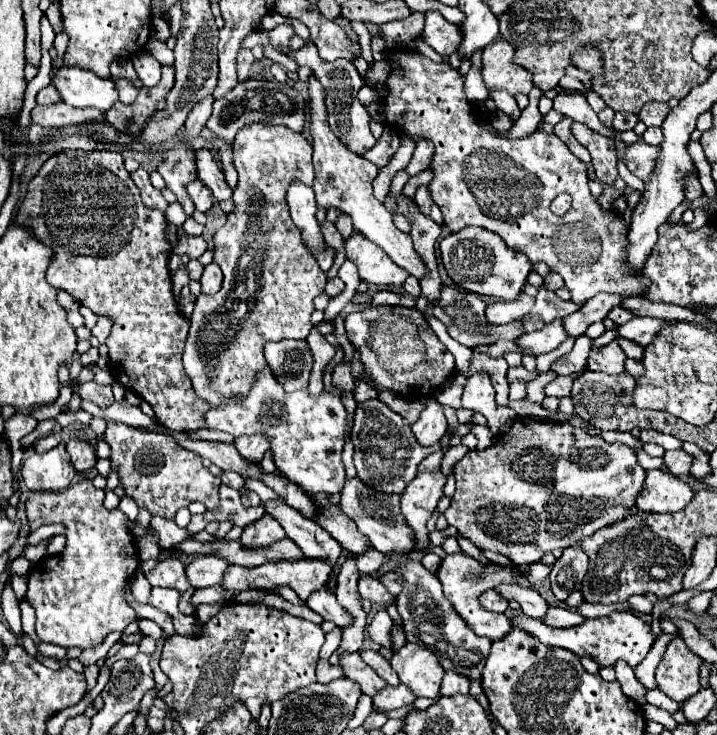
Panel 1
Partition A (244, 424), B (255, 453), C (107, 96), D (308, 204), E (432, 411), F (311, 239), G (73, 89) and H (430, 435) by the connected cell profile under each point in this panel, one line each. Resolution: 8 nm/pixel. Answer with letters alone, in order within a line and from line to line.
A
B
C G
D F
E H

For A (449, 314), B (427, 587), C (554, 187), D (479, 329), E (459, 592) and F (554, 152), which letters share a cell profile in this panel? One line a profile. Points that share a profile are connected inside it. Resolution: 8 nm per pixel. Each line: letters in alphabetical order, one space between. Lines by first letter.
A D
B
C F
E

